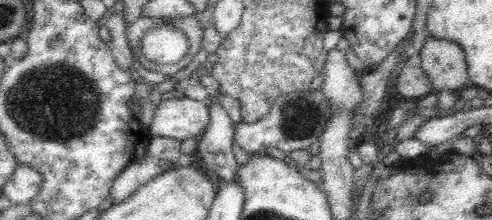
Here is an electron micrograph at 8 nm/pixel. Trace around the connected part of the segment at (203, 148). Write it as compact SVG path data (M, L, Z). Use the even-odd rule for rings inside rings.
M215 89L209 95L209 123L197 137L198 146L195 151L201 155L205 171L209 174L215 173L220 181L227 183L231 179L236 179L241 166L235 160L233 152L233 121L218 101L219 94L219 89Z

